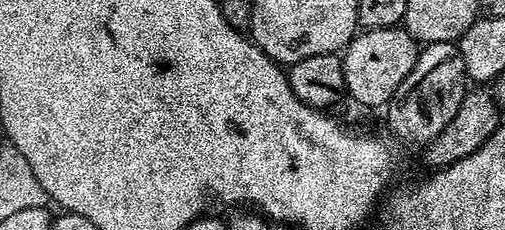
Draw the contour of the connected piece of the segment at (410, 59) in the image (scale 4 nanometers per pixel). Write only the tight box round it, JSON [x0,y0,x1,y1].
[340,27,419,106]

